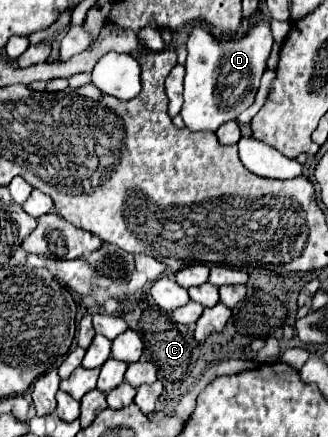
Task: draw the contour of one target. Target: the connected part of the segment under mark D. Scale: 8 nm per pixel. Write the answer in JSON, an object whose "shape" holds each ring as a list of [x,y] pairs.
{"shape":[[[258,21],[242,39],[216,39],[208,29],[192,23],[186,37],[186,77],[184,105],[180,115],[192,131],[216,131],[222,123],[236,119],[254,103],[260,87],[260,77],[266,71],[266,61],[274,45],[270,23]]]}

